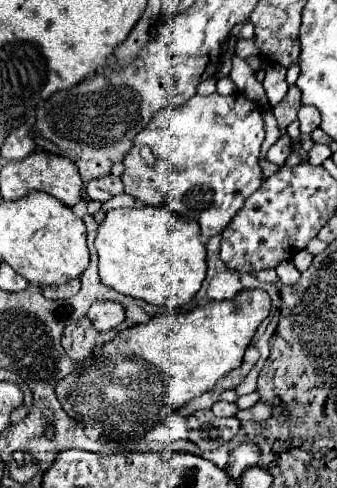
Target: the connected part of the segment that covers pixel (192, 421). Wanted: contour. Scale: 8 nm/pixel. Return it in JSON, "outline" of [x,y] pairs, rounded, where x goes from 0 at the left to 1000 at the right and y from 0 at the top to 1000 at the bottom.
{"outline":[[[585,840],[561,852],[561,902],[596,922],[638,922],[685,906],[709,885],[715,865],[703,857],[644,857],[626,840]]]}

